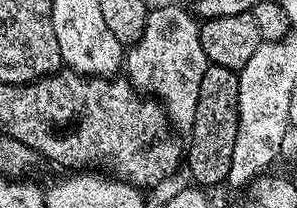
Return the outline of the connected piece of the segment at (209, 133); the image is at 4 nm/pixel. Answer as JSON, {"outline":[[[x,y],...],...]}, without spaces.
{"outline":[[[210,66],[203,73],[203,81],[199,84],[199,105],[195,105],[195,125],[192,131],[188,132],[187,135],[187,171],[193,174],[192,182],[200,185],[202,188],[210,189],[216,183],[224,184],[229,177],[229,170],[231,169],[231,157],[235,154],[235,133],[239,133],[239,81],[237,80],[238,72],[227,69],[226,67],[214,67]]]}

